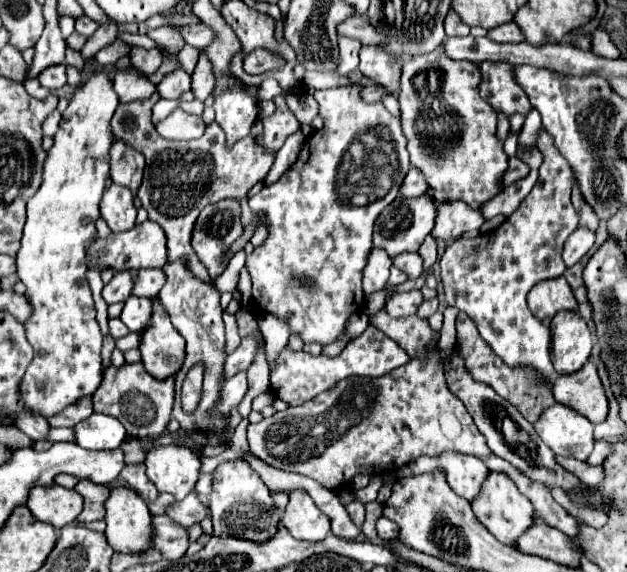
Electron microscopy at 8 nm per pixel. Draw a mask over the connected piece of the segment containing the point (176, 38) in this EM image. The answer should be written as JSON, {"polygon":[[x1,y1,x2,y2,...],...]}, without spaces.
{"polygon":[[162,26,162,28,156,28,156,30,150,30,148,36,160,46,160,48,166,48,170,54,176,54,182,50,184,46,184,40,180,36,180,32,172,26]]}

